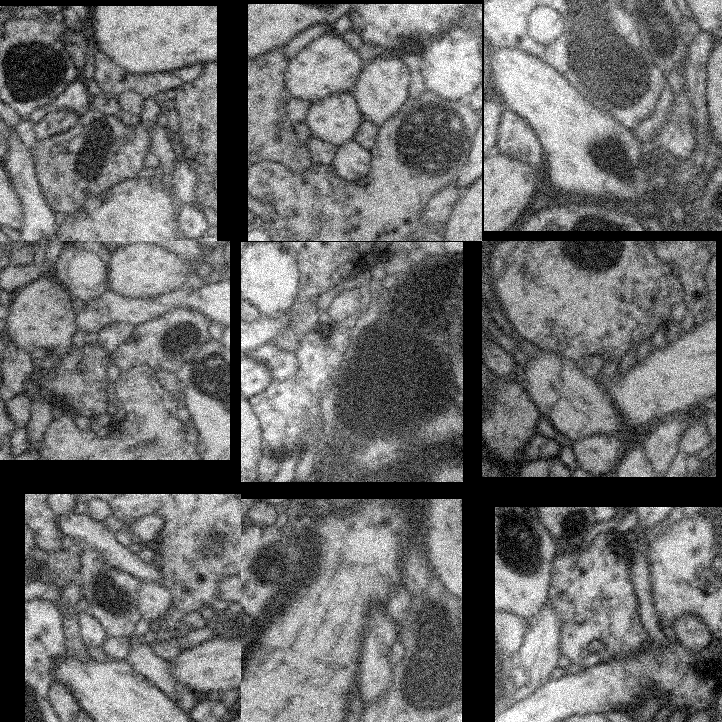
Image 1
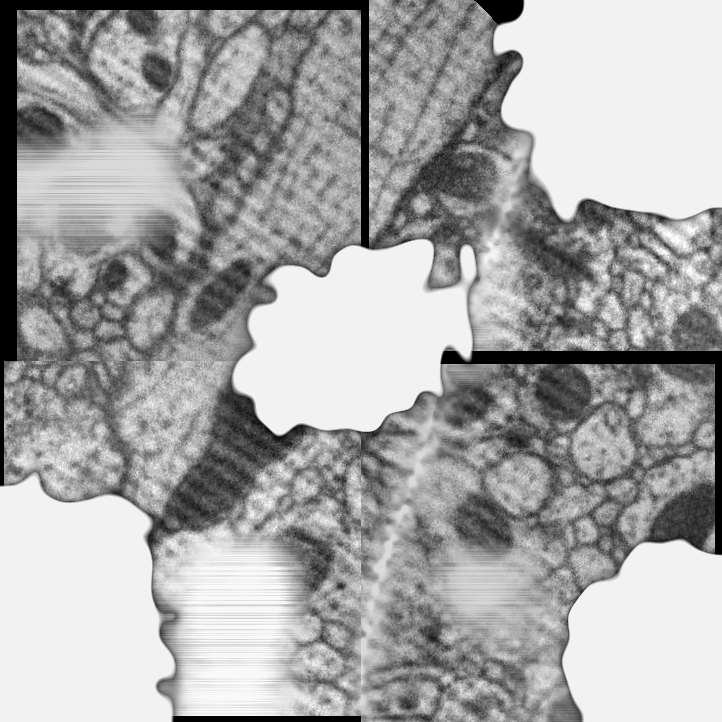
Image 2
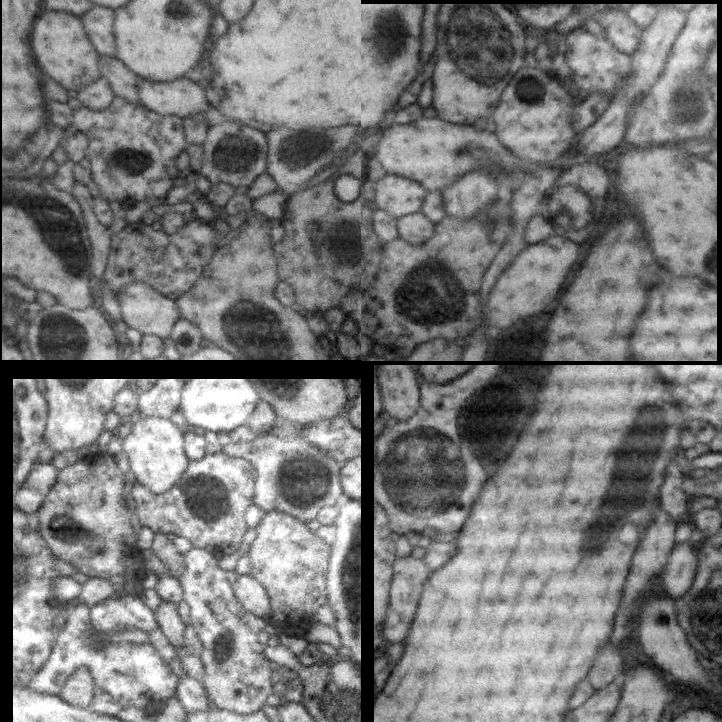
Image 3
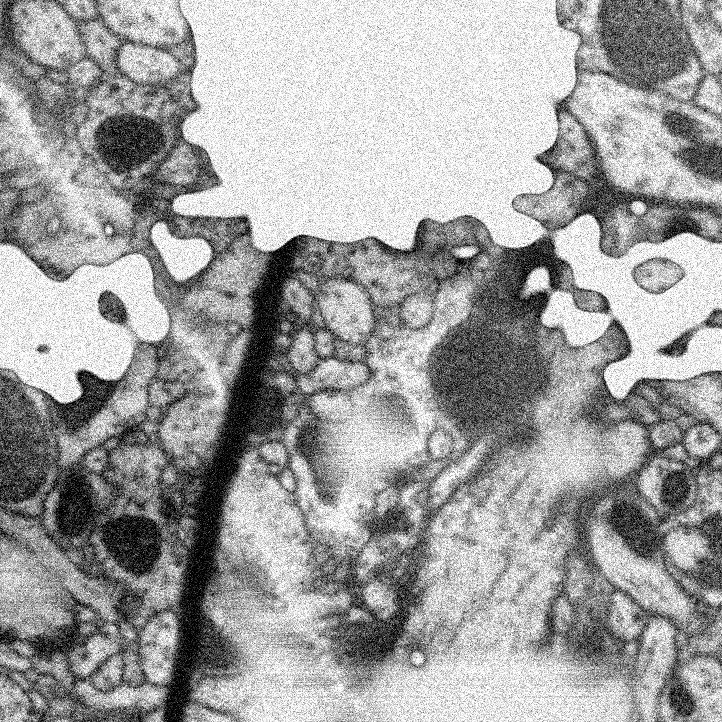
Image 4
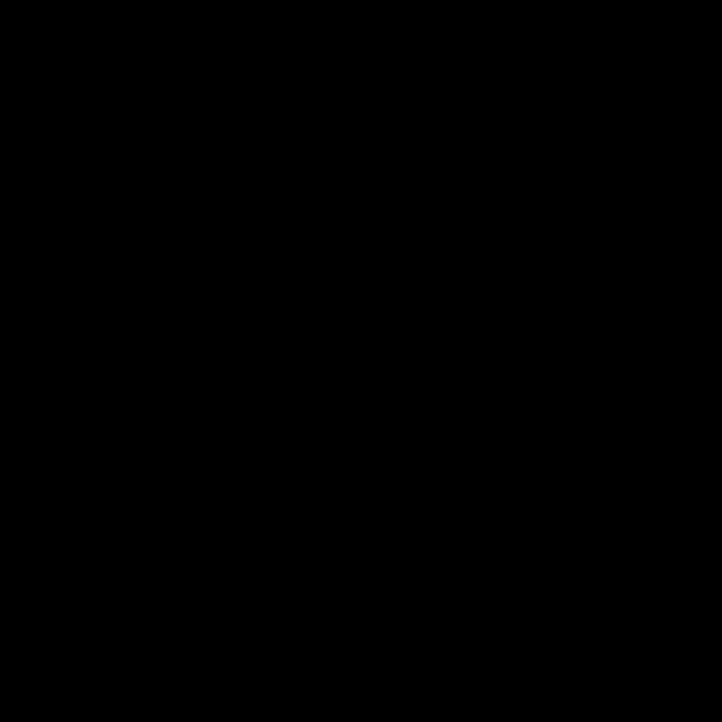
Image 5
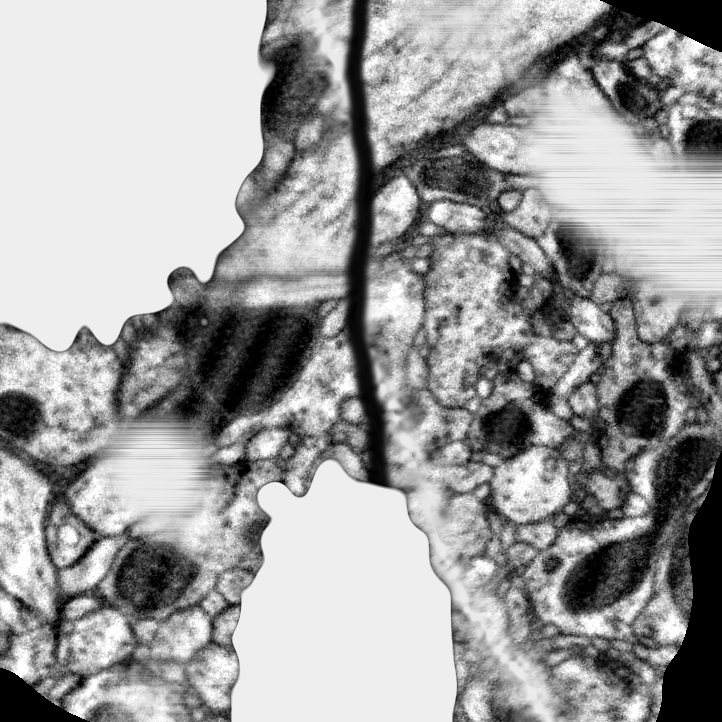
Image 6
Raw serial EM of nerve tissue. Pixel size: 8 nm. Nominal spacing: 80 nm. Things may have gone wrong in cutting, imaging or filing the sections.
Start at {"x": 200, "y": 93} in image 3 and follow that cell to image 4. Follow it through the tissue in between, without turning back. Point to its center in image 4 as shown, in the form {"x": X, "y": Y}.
{"x": 147, "y": 65}

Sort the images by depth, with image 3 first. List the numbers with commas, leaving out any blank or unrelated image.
3, 2, 4, 6, 1

